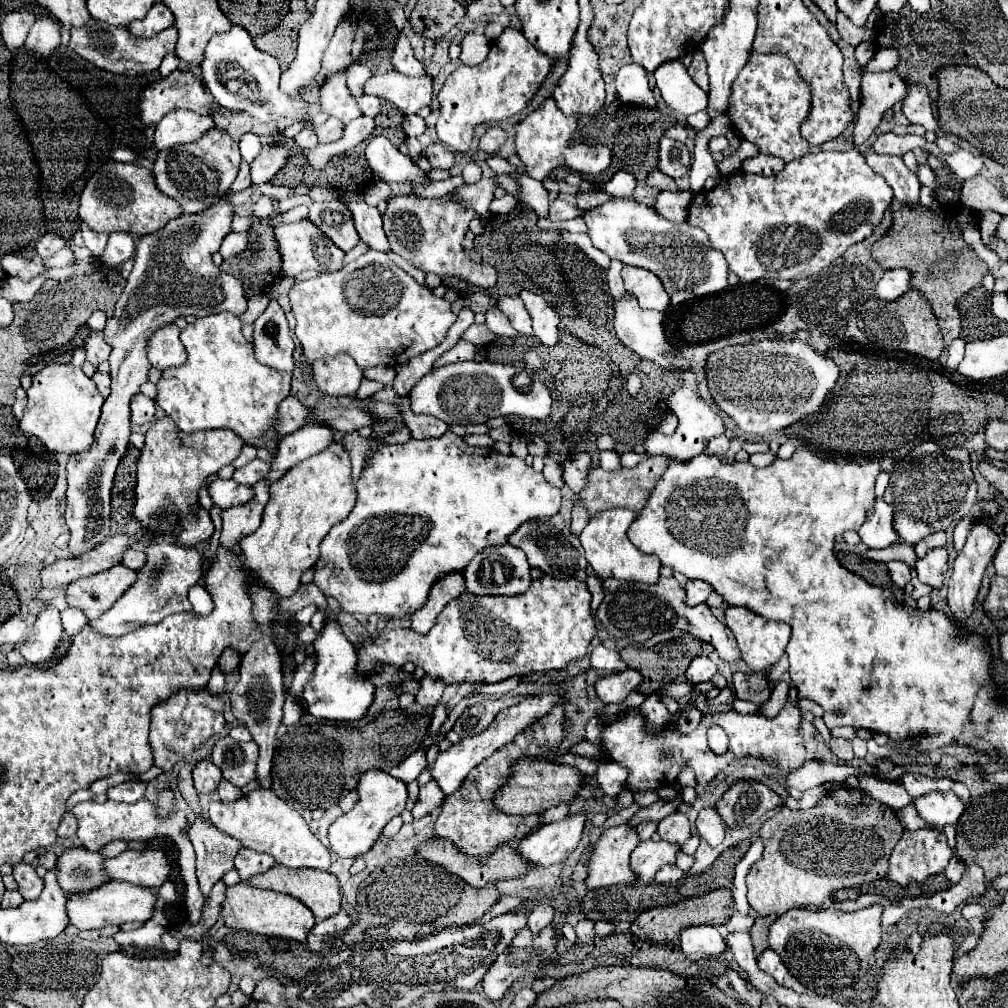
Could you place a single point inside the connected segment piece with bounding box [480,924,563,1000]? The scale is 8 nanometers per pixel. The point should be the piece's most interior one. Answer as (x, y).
(527, 951)

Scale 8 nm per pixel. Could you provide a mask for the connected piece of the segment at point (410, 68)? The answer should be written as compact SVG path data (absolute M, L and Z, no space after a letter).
M398 34L398 38L396 38L392 64L394 69L402 74L414 74L414 76L424 74L422 72L422 64L414 58L412 48L410 48L410 40L404 34Z

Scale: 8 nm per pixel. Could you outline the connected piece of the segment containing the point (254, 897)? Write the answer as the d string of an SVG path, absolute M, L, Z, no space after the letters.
M244 882L226 890L222 916L226 926L234 930L246 930L246 932L264 934L264 936L282 936L296 942L306 942L308 932L316 924L314 914L298 898L290 894L278 894L274 890L260 890Z

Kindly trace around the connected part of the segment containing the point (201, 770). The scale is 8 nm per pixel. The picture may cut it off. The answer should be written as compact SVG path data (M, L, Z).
M204 758L192 770L192 778L194 778L194 788L200 794L212 794L216 790L218 782L222 780L222 772L214 766L214 762L210 758Z

